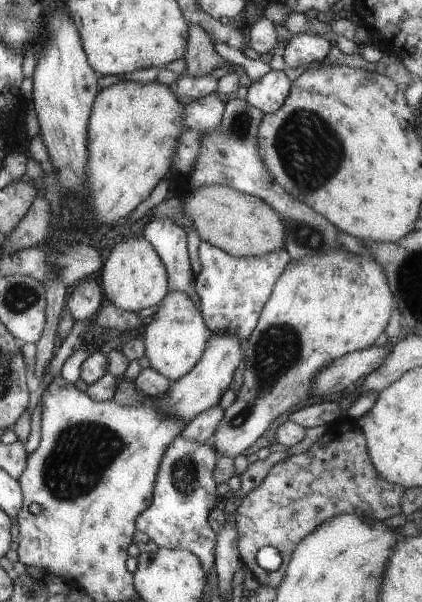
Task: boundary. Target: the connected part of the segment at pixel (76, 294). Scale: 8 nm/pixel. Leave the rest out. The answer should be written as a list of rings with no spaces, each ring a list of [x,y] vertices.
[[[85,278],[79,280],[77,286],[73,288],[64,306],[75,321],[82,321],[91,318],[103,303],[102,288],[99,288],[97,280]]]

